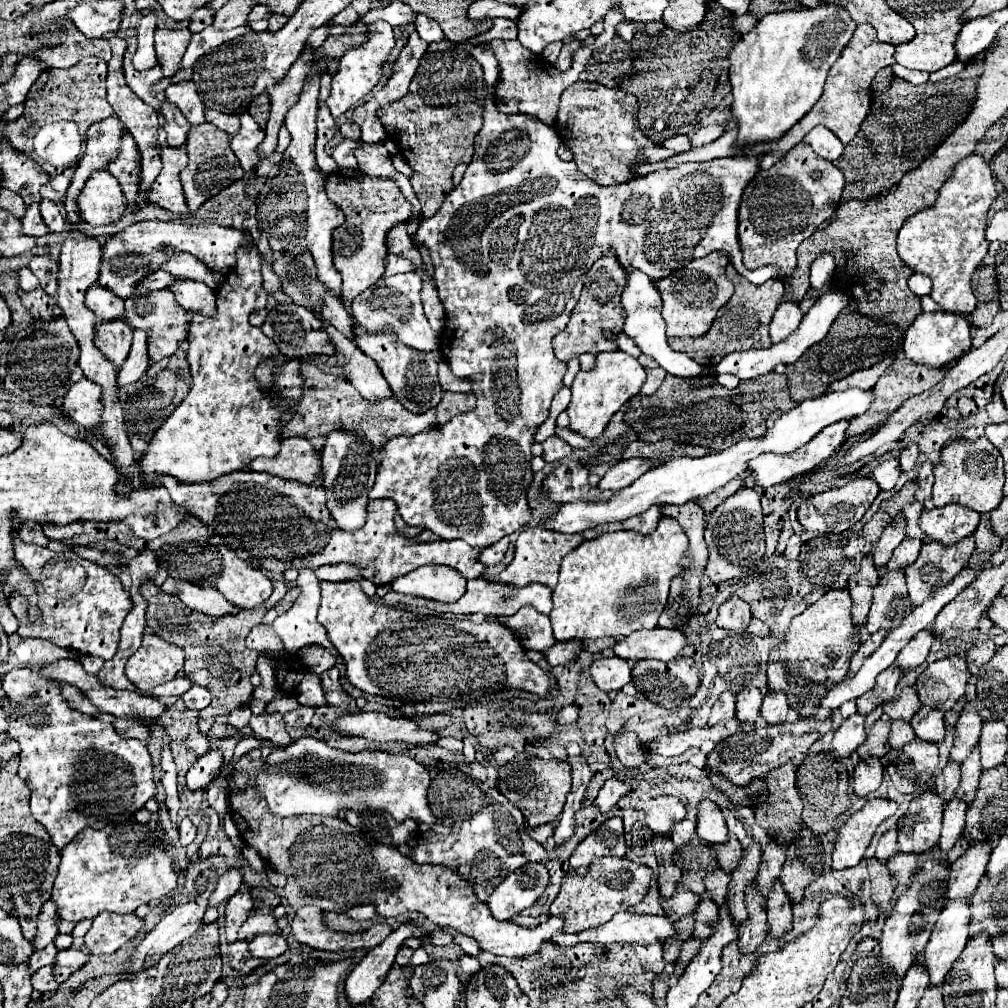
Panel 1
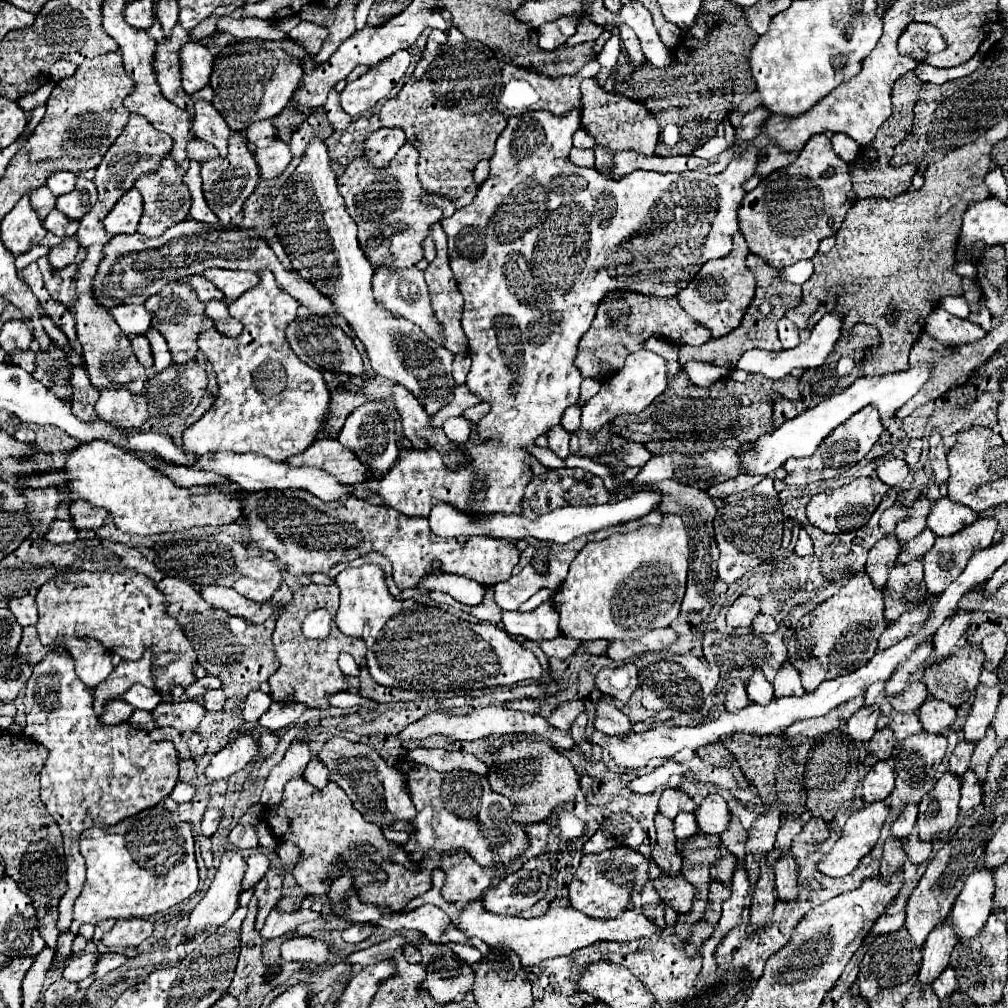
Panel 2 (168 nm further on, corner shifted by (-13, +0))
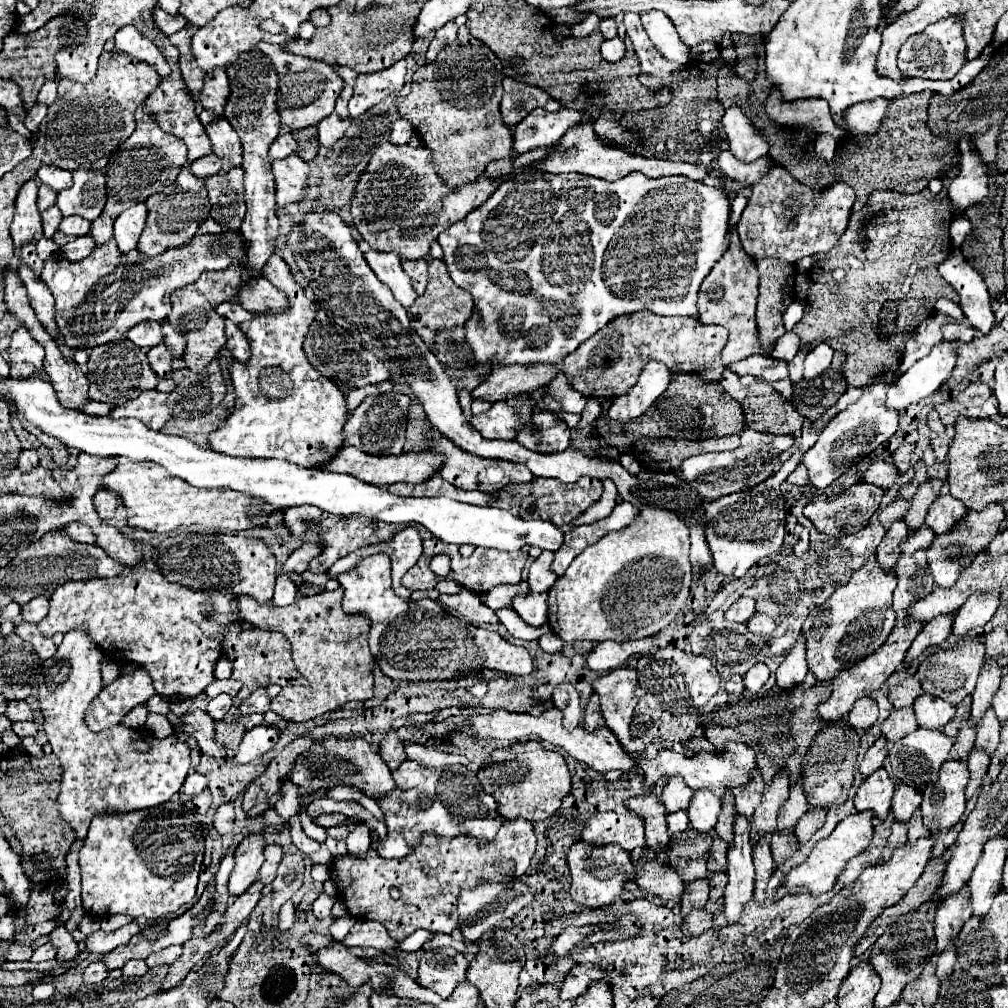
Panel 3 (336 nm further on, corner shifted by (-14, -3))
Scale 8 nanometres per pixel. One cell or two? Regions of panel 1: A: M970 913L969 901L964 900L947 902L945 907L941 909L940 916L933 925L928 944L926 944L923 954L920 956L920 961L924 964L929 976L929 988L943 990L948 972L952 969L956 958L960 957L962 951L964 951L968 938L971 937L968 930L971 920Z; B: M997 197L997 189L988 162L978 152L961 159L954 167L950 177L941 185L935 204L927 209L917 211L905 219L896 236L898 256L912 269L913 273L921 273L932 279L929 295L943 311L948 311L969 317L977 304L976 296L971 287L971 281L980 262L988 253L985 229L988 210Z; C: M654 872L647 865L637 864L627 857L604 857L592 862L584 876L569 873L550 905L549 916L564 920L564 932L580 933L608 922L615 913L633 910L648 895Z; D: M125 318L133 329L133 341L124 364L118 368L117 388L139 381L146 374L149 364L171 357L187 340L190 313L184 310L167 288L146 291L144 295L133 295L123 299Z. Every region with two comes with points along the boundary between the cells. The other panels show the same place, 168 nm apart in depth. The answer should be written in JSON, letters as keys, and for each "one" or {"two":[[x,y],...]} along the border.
{"A":"one","B":"one","C":"one","D":{"two":[[133,330],[139,327],[146,335],[146,352],[149,363]]}}

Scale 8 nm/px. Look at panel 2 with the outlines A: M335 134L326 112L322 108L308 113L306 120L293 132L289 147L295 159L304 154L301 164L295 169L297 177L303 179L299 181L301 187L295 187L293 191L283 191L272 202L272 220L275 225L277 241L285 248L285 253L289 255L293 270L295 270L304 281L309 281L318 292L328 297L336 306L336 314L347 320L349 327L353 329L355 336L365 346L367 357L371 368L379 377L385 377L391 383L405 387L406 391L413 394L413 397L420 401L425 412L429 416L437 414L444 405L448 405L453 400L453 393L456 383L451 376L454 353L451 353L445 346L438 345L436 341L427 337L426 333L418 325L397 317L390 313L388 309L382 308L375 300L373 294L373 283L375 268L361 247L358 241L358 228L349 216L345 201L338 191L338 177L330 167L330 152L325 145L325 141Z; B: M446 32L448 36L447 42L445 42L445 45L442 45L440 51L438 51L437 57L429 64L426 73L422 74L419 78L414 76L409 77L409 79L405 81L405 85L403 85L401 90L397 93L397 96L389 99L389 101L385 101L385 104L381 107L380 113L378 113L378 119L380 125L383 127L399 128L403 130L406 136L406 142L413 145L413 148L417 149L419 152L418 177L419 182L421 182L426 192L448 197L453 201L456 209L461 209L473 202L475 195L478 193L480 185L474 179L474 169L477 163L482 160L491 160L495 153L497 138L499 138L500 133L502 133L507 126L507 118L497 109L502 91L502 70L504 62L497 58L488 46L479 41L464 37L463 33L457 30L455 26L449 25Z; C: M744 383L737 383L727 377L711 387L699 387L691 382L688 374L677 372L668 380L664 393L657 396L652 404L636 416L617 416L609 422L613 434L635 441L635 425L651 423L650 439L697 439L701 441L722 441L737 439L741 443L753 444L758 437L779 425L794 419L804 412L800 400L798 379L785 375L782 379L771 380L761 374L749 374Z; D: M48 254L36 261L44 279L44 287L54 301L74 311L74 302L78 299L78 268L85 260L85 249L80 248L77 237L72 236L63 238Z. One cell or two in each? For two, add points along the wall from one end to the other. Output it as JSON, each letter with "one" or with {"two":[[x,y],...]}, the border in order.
{"A":{"two":[[324,142],[319,137],[314,137],[305,147],[304,153]]},"B":"one","C":{"two":[[799,400],[794,401],[778,392],[775,392],[770,397],[770,422],[774,428]]},"D":{"two":[[79,247],[73,259],[58,270],[49,263],[48,256]]}}

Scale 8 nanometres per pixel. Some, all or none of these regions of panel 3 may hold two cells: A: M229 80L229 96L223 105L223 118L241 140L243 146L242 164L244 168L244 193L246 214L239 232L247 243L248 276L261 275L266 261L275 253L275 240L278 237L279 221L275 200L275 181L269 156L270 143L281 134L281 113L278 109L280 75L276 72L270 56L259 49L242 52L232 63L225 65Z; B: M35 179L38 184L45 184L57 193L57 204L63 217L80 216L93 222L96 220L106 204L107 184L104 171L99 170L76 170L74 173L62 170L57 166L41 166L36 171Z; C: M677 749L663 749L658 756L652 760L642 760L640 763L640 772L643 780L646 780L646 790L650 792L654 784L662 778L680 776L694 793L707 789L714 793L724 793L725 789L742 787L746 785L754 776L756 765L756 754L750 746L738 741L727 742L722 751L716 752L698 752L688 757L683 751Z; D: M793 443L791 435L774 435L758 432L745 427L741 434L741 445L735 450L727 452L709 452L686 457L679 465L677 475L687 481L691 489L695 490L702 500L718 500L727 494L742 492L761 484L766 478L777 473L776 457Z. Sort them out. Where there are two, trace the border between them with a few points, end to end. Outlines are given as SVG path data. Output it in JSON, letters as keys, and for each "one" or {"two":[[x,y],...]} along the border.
{"A":"one","B":{"two":[[73,173],[70,186],[57,193]]},"C":"one","D":"one"}

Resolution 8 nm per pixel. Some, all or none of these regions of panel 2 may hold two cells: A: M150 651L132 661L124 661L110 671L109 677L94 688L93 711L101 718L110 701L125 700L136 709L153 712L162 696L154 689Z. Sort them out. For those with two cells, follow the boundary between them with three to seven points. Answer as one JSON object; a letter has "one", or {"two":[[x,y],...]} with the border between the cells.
{"A":{"two":[[153,688],[137,683],[122,695],[122,699]]}}

